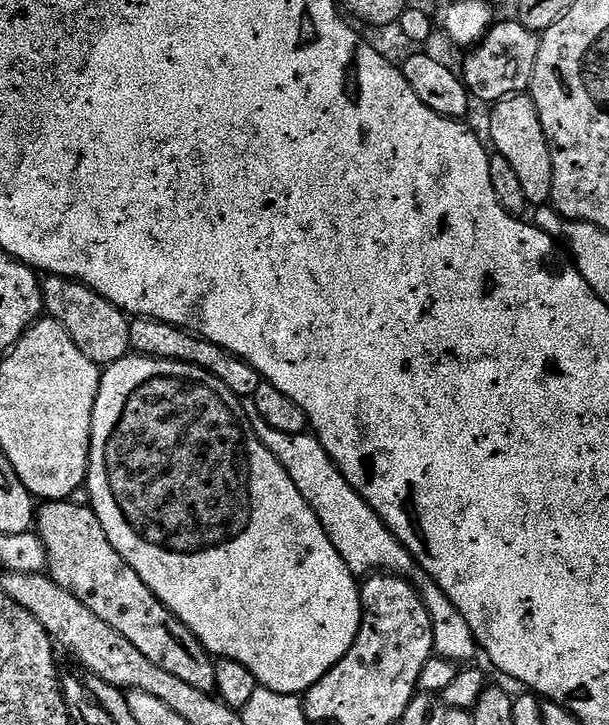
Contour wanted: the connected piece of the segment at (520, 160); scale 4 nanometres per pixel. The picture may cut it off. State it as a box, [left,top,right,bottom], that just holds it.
[488,95,554,206]

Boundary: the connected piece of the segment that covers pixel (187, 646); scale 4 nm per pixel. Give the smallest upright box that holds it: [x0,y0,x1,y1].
[38,500,216,693]

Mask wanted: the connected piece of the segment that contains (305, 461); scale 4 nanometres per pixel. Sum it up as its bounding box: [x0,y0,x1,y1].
[248,407,478,661]

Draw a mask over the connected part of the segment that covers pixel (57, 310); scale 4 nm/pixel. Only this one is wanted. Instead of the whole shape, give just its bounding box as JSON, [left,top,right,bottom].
[40,275,132,366]

